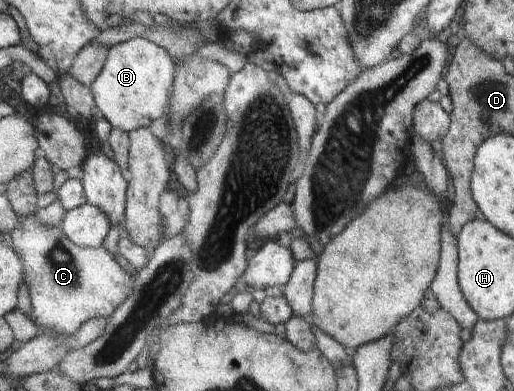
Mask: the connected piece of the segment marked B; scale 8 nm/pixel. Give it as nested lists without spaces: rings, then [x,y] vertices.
[[[137,37],[113,46],[104,71],[96,83],[91,85],[98,114],[108,118],[113,127],[122,128],[128,133],[150,127],[156,119],[162,119],[162,115],[168,117],[171,113],[176,69],[172,54],[148,38]]]

